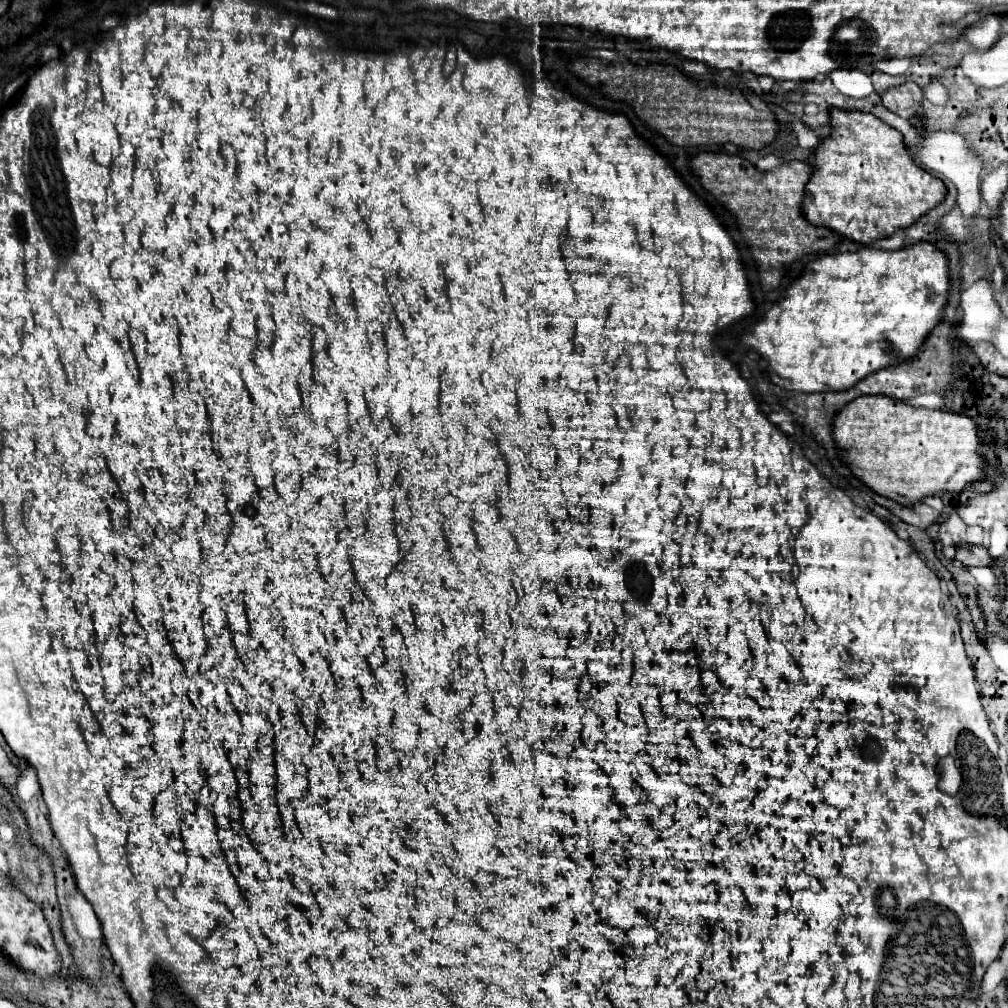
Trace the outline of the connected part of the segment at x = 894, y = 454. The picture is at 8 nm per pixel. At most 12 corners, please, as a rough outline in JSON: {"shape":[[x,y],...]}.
{"shape":[[864,395],[834,439],[906,507],[990,467],[976,419]]}

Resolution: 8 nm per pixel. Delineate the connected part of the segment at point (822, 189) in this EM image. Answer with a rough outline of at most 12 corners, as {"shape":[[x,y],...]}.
{"shape":[[832,109],[806,219],[864,245],[948,193],[902,133]]}

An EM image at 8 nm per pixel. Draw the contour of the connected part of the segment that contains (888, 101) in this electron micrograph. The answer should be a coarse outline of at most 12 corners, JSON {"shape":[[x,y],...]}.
{"shape":[[902,83],[882,93],[884,107],[902,119],[922,111],[924,91]]}

